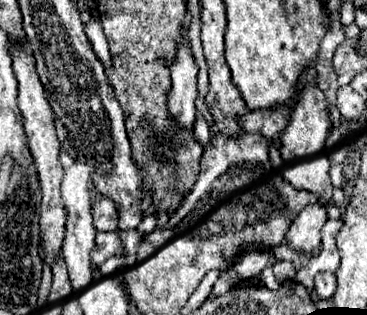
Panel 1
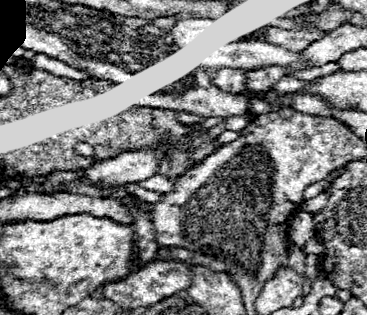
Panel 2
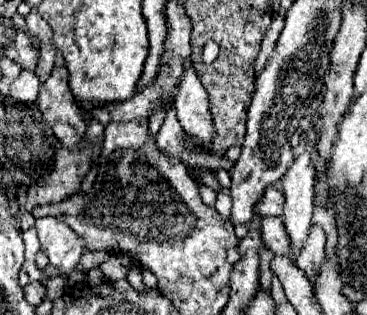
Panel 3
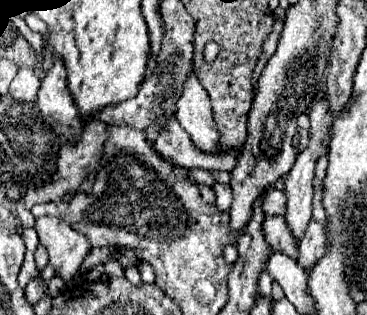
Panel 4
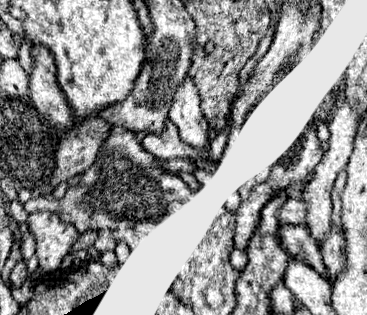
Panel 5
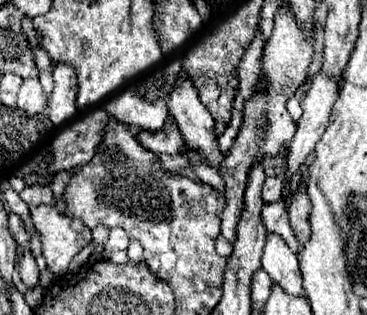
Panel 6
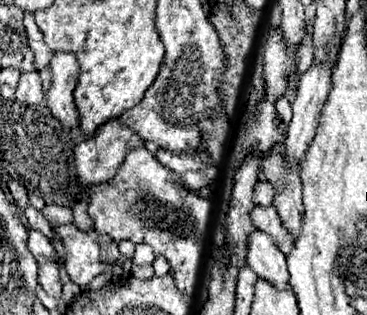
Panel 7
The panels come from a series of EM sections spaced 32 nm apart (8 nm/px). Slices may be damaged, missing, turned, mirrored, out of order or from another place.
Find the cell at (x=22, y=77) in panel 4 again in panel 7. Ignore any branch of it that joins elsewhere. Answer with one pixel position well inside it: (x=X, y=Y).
(x=30, y=93)

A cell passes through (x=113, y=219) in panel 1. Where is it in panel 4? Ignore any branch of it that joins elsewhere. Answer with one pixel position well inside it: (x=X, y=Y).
(x=274, y=205)

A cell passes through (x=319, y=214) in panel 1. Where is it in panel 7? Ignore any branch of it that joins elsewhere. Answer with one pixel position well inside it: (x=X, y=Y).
(x=88, y=255)

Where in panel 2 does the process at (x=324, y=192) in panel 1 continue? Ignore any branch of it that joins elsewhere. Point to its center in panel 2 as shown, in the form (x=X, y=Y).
(x=222, y=299)

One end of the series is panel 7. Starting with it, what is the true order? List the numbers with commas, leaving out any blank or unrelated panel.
7, 6, 5, 4, 3, 2, 1

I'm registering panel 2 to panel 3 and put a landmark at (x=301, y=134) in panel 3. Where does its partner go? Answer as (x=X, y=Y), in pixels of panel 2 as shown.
(x=150, y=31)

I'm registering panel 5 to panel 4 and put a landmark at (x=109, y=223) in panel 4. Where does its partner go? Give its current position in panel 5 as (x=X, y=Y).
(x=91, y=211)

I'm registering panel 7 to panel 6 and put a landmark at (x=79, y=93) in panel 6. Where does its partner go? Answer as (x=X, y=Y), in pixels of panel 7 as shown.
(x=78, y=84)

